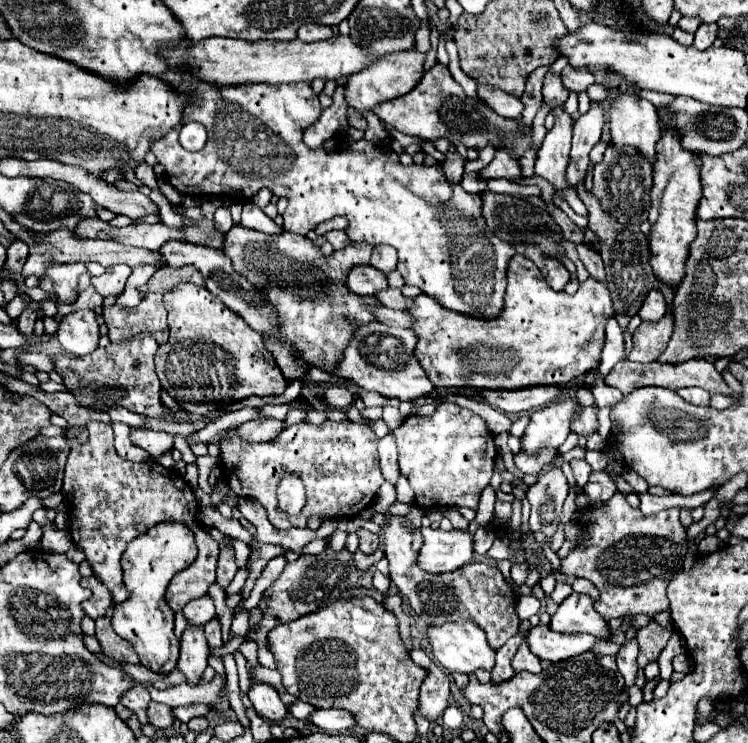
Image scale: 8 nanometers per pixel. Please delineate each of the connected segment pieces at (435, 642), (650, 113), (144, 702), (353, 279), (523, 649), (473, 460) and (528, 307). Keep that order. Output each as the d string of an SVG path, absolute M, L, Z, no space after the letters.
M456 620L456 622L446 622L442 626L428 626L428 642L432 648L432 654L440 666L444 666L448 672L464 672L472 674L478 668L492 670L494 666L494 650L488 646L486 634L480 630L474 620Z
M620 94L610 106L610 134L612 142L622 146L634 146L650 162L656 160L656 144L660 140L658 110L638 94Z
M140 684L130 688L130 692L126 692L126 696L122 696L122 700L120 700L120 704L130 708L138 716L140 724L148 724L148 718L146 718L146 706L148 706L148 702L150 702L150 694Z
M360 264L360 266L350 268L350 272L346 276L346 288L354 294L360 294L360 296L374 294L386 286L388 286L386 276L368 264Z
M522 642L518 646L518 652L516 652L514 660L512 660L512 666L514 666L516 672L520 672L520 670L526 670L526 672L542 672L542 664L540 664L538 656L534 656L528 650L528 644L526 642Z
M444 402L444 404L440 404L440 406L436 408L436 412L434 412L432 416L408 416L408 418L404 420L404 424L398 426L398 428L392 432L392 436L396 438L396 444L398 444L398 464L400 464L400 472L408 478L408 482L410 482L414 494L416 494L416 504L418 504L418 506L422 506L422 508L468 506L468 508L472 508L472 510L478 508L478 500L480 500L482 490L484 490L486 486L490 486L490 478L492 478L492 472L494 472L494 460L496 460L496 456L498 456L498 450L496 450L496 444L494 444L494 436L490 434L490 430L486 428L486 422L484 422L480 416L476 416L474 412L470 412L470 410L466 410L466 408L460 408L460 406L456 406L456 404Z
M512 256L508 264L508 286L504 308L494 320L478 320L476 316L462 316L460 312L450 312L442 308L434 298L420 294L414 298L408 314L414 320L412 332L418 336L418 344L414 354L422 364L426 376L436 388L480 388L480 390L514 390L528 388L534 384L562 384L566 386L576 376L586 374L586 370L594 368L588 362L588 348L594 342L594 362L598 362L600 352L604 348L604 326L610 316L614 316L612 300L606 284L588 278L580 284L576 294L554 292L546 280L542 278L536 264L526 256Z

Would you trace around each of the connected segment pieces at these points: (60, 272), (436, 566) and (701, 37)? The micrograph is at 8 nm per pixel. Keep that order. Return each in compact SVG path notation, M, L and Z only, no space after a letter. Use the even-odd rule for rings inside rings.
M54 264L50 268L46 268L44 276L52 278L54 282L54 292L56 296L66 302L72 304L76 300L76 286L78 286L78 276L86 272L84 264Z
M422 528L424 544L418 552L418 566L430 574L452 572L472 562L472 534L462 530L444 532L440 528Z
M700 24L700 28L696 30L696 38L694 38L694 46L698 50L706 50L714 44L716 40L716 32L718 32L718 26L716 24Z

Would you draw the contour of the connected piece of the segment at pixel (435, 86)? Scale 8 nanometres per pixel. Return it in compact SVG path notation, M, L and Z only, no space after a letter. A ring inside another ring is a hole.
M434 64L412 92L408 92L406 96L382 102L372 112L386 124L392 124L396 130L410 136L420 136L424 140L446 138L452 144L462 142L466 148L480 148L480 150L488 142L494 142L496 150L504 148L508 154L510 152L524 154L524 150L532 148L532 132L522 130L520 120L502 118L484 102L474 104L472 100L468 100L462 86L450 76L448 68L442 64Z

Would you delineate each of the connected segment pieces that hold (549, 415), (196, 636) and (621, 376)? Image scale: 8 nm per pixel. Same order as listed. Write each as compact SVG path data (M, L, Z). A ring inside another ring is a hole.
M568 398L562 402L548 404L542 410L532 414L532 422L522 436L524 450L536 452L542 446L562 446L562 442L546 442L546 440L564 440L570 434L570 418L576 410L576 400Z
M188 626L180 640L180 660L178 670L184 674L190 686L196 686L202 680L202 674L208 666L208 642L204 630L198 626Z
M694 358L690 362L684 364L676 364L676 366L668 366L668 364L658 364L658 362L650 362L650 364L638 364L632 360L620 360L612 372L606 376L606 384L620 388L620 392L632 392L636 388L644 388L644 386L662 386L662 388L670 388L670 390L678 390L678 388L686 388L686 386L700 386L710 394L724 394L724 396L732 396L732 388L724 382L722 374L714 368L714 364Z

